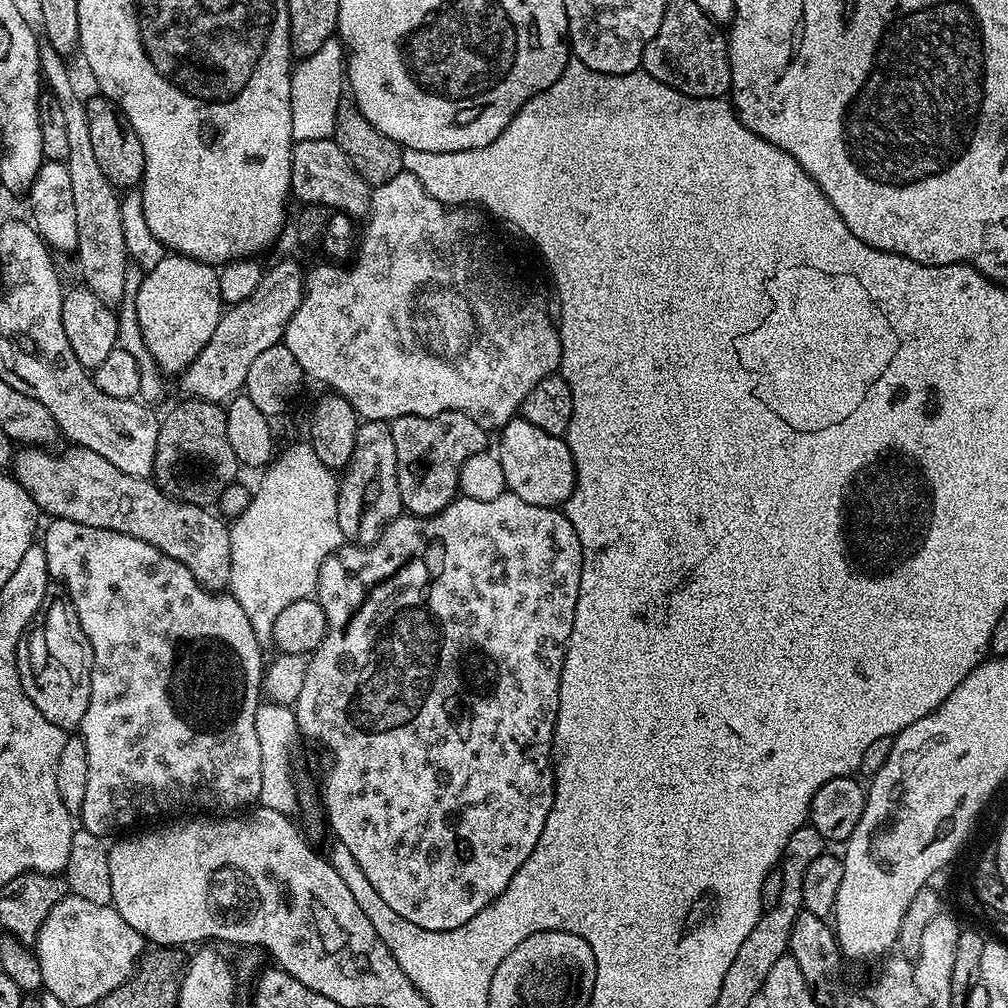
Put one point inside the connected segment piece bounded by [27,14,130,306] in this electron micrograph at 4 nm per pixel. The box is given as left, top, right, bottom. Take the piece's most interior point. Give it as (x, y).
(101, 253)

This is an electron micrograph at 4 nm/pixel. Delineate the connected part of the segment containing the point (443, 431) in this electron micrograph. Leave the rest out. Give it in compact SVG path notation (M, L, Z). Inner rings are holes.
M443 412L437 416L400 416L398 419L391 421L392 437L394 438L394 458L398 466L398 494L402 494L402 506L404 512L413 516L433 516L441 512L451 500L457 499L458 489L460 486L460 467L466 462L471 455L485 451L489 447L489 433L482 427L478 426L478 422L474 422L474 418L466 418L466 414L461 412Z

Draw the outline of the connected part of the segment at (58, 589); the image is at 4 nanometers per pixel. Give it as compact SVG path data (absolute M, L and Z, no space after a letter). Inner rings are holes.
M49 582L46 586L46 594L44 595L42 606L40 607L39 612L33 616L31 625L24 639L21 640L19 648L16 649L16 666L20 669L20 681L24 687L24 693L28 695L30 702L34 702L34 706L38 706L38 710L42 710L42 718L46 718L50 722L54 722L54 726L58 726L59 728L63 728L65 730L79 729L82 718L86 714L86 706L90 706L90 682L92 681L92 647L86 638L86 634L82 630L80 619L74 610L74 606L70 602L68 592L63 588L62 585L55 582Z

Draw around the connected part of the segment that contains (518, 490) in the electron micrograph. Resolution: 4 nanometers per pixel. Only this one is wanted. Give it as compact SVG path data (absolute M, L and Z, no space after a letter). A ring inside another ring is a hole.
M513 418L505 428L499 429L498 436L498 457L505 474L507 491L522 498L522 502L530 502L530 506L547 508L563 505L570 498L576 485L576 467L564 436L546 434L546 430L538 430L538 426L523 418Z

